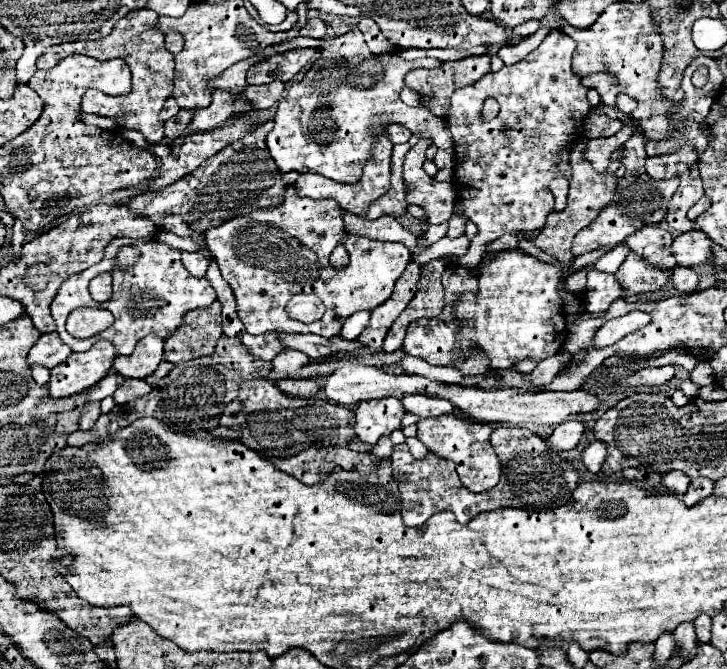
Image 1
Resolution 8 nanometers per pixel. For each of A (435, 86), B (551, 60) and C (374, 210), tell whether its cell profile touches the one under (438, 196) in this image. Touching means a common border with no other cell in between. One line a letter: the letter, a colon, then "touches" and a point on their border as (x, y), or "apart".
A: apart
B: touches (454, 189)
C: touches (403, 168)

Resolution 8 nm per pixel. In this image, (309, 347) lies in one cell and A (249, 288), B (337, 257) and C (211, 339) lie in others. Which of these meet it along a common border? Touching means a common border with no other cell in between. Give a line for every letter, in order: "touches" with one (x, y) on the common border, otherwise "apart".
A: touches (307, 332)
B: apart
C: apart

